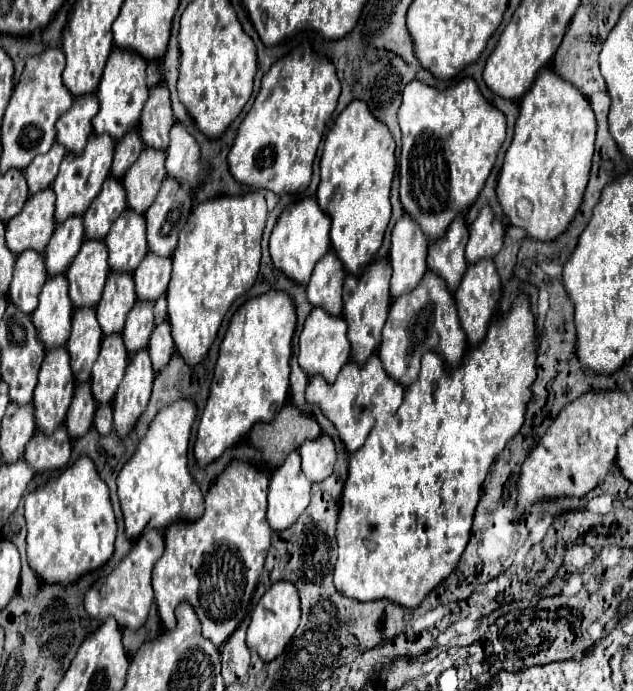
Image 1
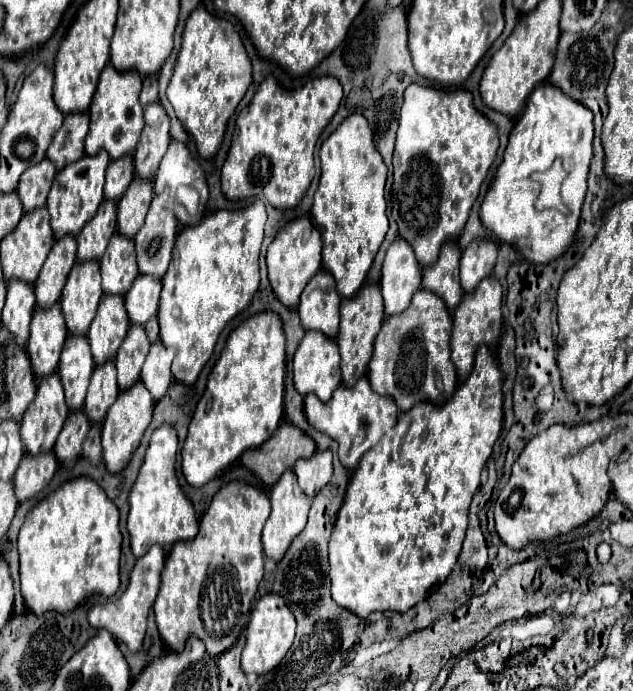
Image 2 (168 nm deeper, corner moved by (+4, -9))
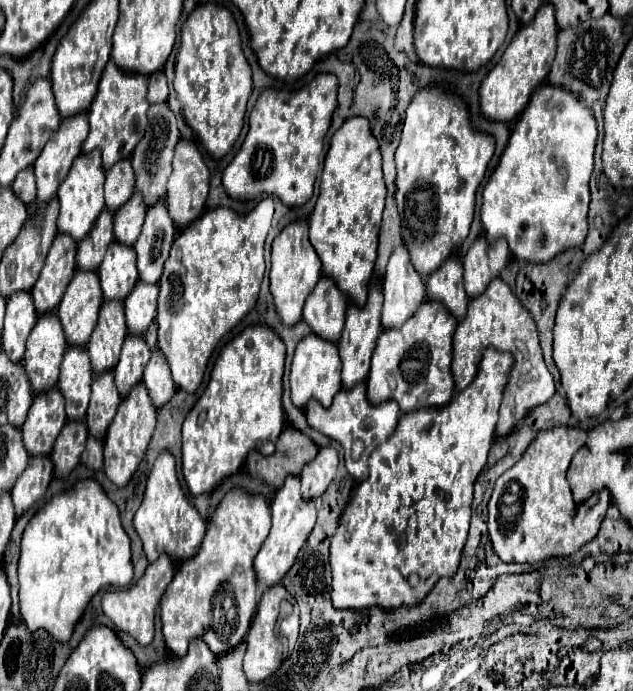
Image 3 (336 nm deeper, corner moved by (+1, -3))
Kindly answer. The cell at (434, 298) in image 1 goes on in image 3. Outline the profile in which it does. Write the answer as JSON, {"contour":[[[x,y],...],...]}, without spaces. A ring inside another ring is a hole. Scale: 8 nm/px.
{"contour":[[[424,301],[400,329],[382,331],[372,353],[372,369],[366,381],[370,401],[394,399],[402,413],[448,405],[454,393],[450,361],[456,323],[442,303]]]}

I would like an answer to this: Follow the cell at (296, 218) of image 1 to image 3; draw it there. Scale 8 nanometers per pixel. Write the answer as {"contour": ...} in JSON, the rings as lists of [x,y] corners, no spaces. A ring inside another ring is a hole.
{"contour":[[[294,221],[280,231],[272,243],[272,269],[270,269],[270,293],[274,307],[284,325],[294,325],[302,319],[302,307],[310,291],[320,279],[320,261],[308,241],[306,221]]]}

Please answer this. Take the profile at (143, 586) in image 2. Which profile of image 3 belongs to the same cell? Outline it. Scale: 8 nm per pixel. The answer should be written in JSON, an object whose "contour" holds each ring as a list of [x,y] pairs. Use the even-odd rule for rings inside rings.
{"contour":[[[160,555],[154,563],[148,565],[144,577],[126,591],[110,591],[104,595],[102,599],[102,609],[104,613],[114,621],[114,625],[120,631],[126,631],[128,635],[132,635],[140,645],[150,645],[152,637],[154,637],[154,619],[156,619],[156,609],[160,605],[160,599],[166,591],[166,587],[170,585],[174,577],[174,565],[172,559],[168,555]]]}

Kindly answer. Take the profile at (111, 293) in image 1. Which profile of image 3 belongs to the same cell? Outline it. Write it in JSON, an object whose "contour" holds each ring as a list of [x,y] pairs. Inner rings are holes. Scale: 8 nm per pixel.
{"contour":[[[120,301],[104,303],[100,309],[98,325],[92,333],[90,343],[86,345],[94,373],[104,373],[114,369],[126,335],[128,331],[126,331],[122,303]]]}

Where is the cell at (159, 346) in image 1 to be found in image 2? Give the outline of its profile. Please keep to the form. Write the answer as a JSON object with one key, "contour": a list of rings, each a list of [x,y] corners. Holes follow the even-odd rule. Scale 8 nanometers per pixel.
{"contour":[[[155,341],[149,349],[149,355],[145,359],[143,373],[141,373],[141,381],[151,391],[155,401],[159,401],[167,393],[169,385],[173,383],[171,361],[173,361],[173,353],[167,347],[163,347],[161,341]]]}

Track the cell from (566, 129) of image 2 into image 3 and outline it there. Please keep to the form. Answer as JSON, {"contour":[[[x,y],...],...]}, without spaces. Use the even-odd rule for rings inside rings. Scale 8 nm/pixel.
{"contour":[[[542,85],[534,93],[528,109],[518,117],[512,127],[510,141],[500,157],[498,167],[490,175],[482,195],[482,225],[486,239],[494,241],[504,237],[514,257],[528,263],[548,263],[558,253],[584,243],[588,233],[588,181],[592,175],[592,157],[596,145],[596,119],[592,111],[580,103],[578,97],[554,85]],[[560,169],[566,169],[562,177]]]}

